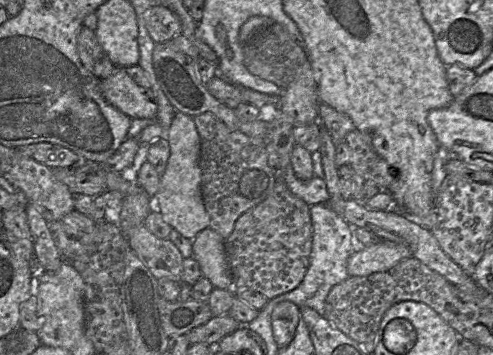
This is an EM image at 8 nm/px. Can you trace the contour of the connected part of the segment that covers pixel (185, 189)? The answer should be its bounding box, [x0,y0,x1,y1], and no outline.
[154,112,209,239]

